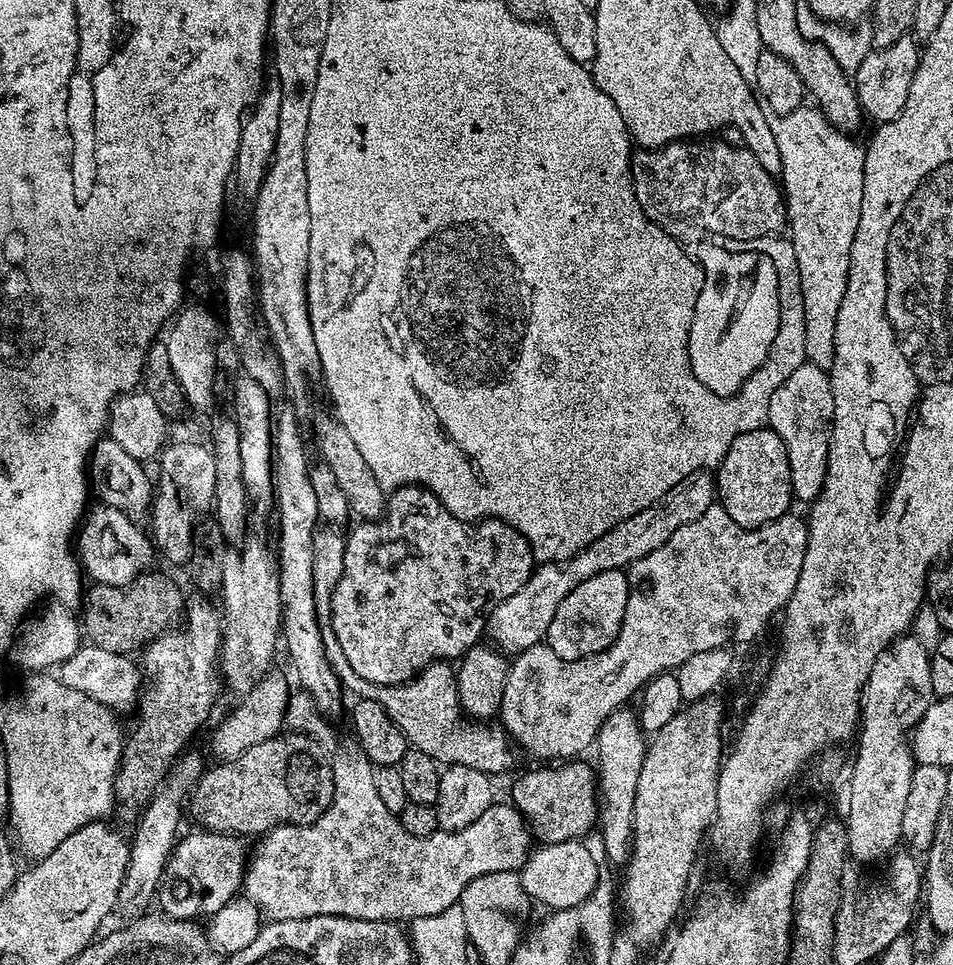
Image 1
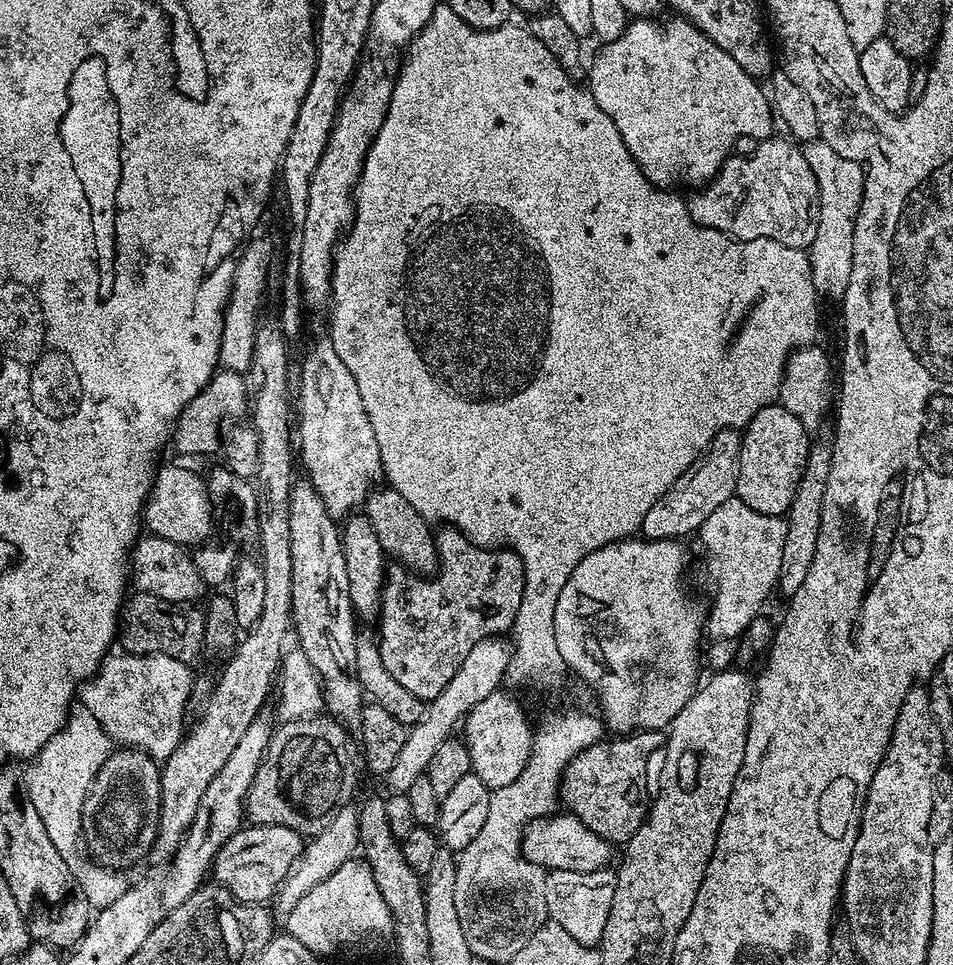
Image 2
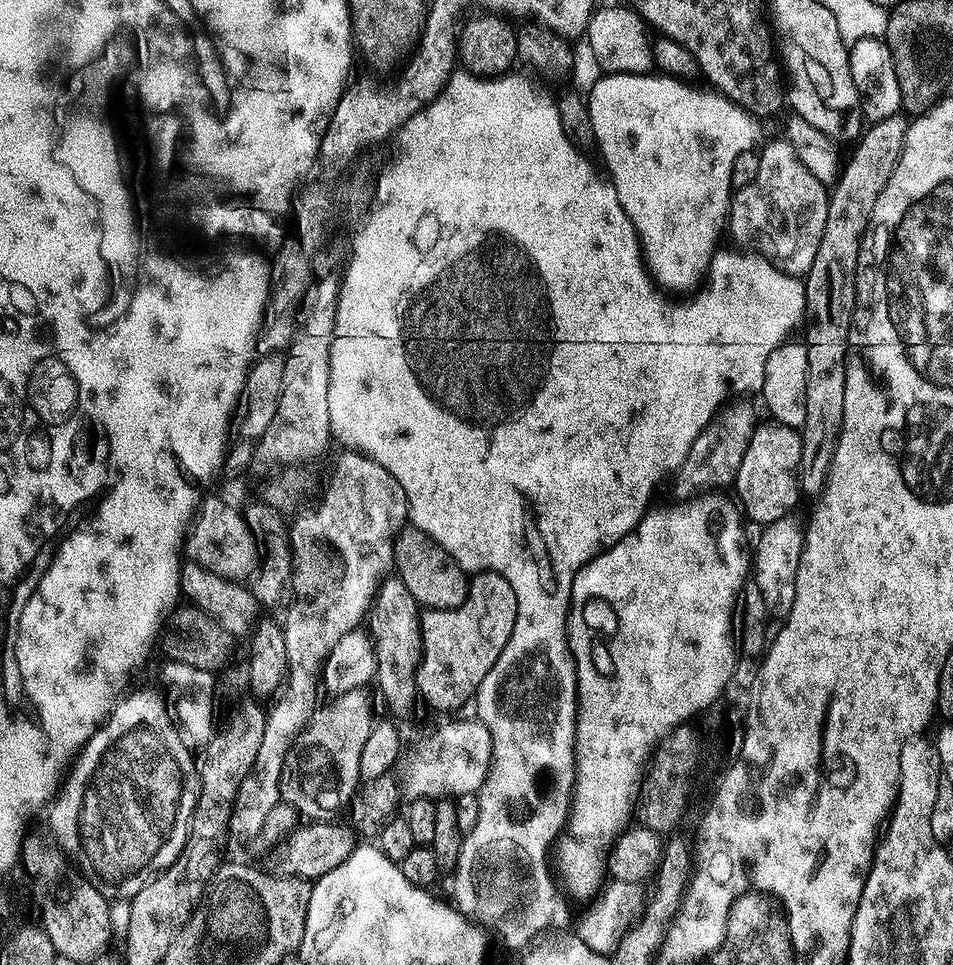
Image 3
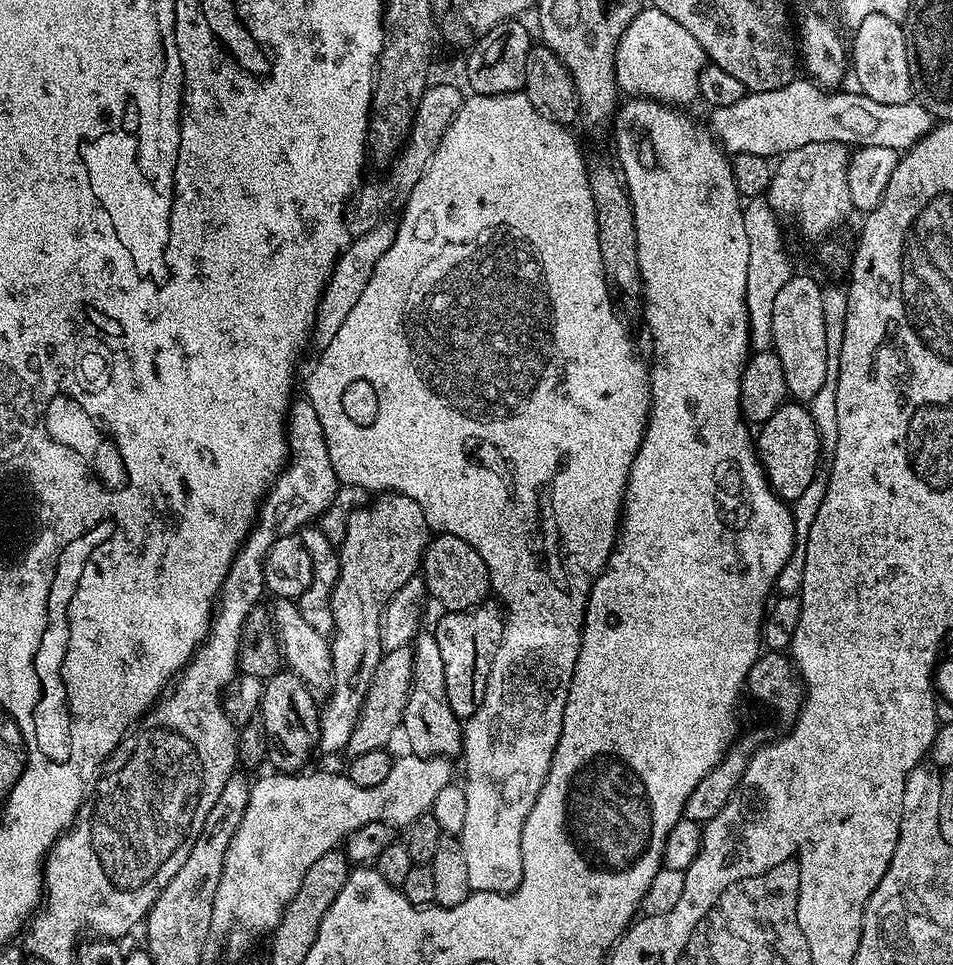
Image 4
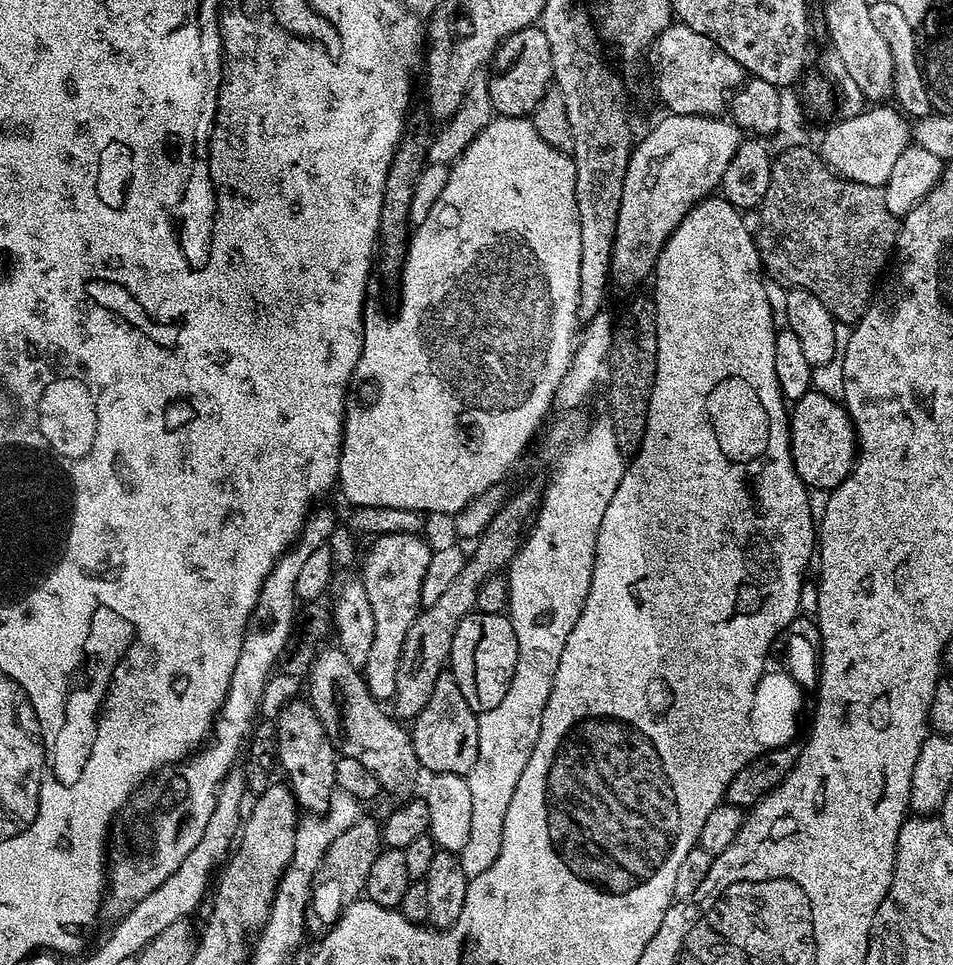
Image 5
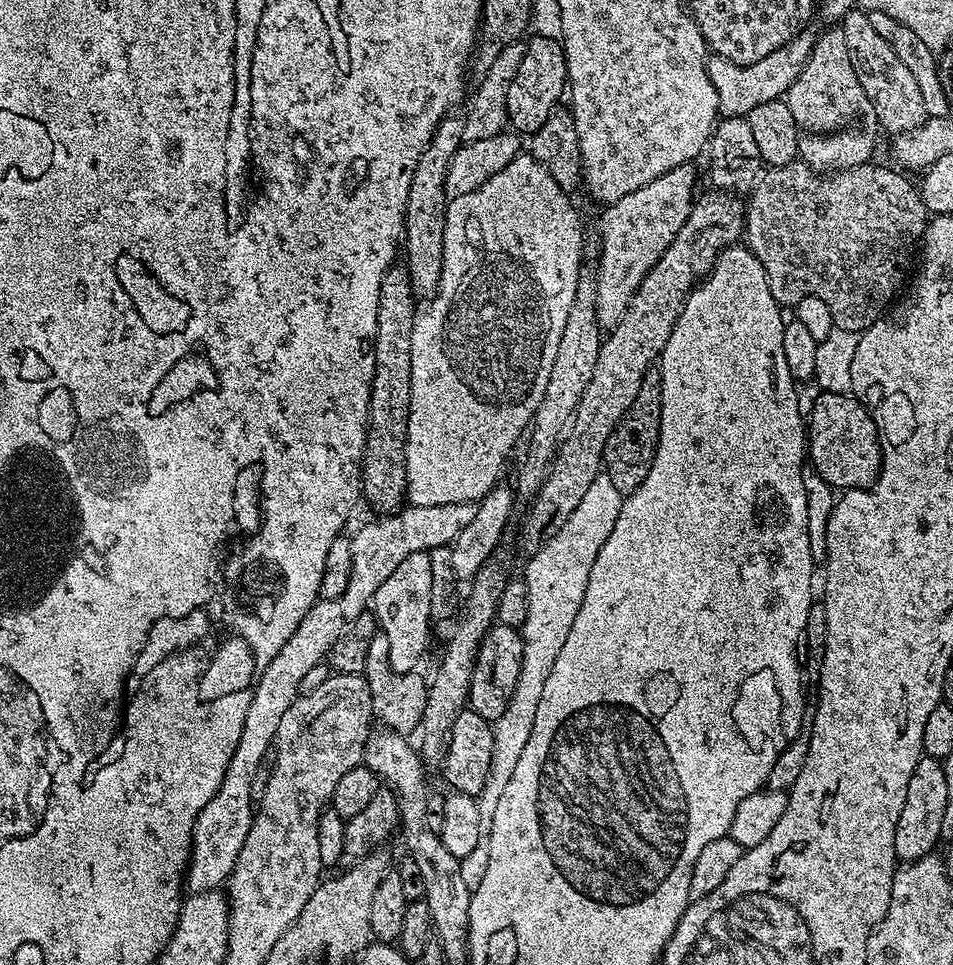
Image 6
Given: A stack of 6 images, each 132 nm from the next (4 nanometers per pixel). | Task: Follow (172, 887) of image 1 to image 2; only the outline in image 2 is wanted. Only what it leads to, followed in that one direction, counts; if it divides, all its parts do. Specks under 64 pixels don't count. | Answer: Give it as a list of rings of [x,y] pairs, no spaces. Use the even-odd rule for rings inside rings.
[[[256,824],[255,826],[241,827],[225,840],[223,847],[214,860],[214,876],[219,883],[232,889],[233,893],[244,902],[264,902],[268,895],[270,897],[277,891],[280,883],[286,877],[290,864],[302,855],[305,848],[305,837],[294,829],[284,824]]]

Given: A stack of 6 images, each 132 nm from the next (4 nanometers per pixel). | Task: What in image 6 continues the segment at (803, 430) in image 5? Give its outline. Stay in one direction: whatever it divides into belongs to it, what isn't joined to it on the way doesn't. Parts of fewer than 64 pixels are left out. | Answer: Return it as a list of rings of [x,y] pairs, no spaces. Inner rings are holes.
[[[821,391],[812,404],[812,413],[806,416],[806,456],[816,467],[825,485],[847,490],[850,488],[870,488],[872,483],[880,477],[880,435],[876,423],[867,408],[849,393],[828,393]]]

